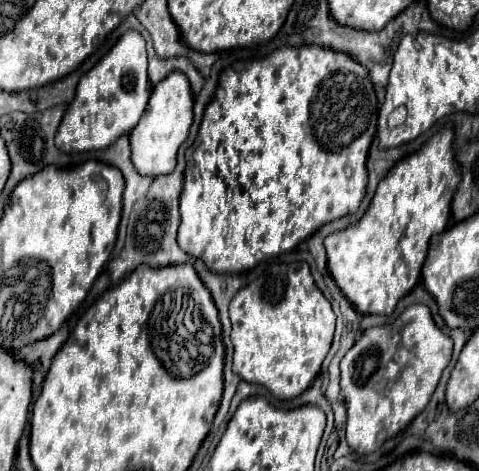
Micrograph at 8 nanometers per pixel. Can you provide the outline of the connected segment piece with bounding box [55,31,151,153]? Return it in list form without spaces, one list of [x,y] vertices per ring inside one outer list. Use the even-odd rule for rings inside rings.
[[[127,31],[111,51],[81,77],[75,99],[69,103],[59,125],[55,143],[61,151],[97,151],[109,147],[117,137],[131,133],[141,119],[151,83],[147,77],[145,41],[137,31]]]

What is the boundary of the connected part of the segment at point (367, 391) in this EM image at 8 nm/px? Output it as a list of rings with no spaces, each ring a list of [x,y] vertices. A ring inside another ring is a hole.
[[[427,305],[407,307],[391,325],[371,327],[351,347],[341,361],[341,395],[347,403],[347,443],[355,455],[369,455],[379,449],[387,439],[403,431],[429,403],[443,369],[449,365],[453,341],[433,321]]]

